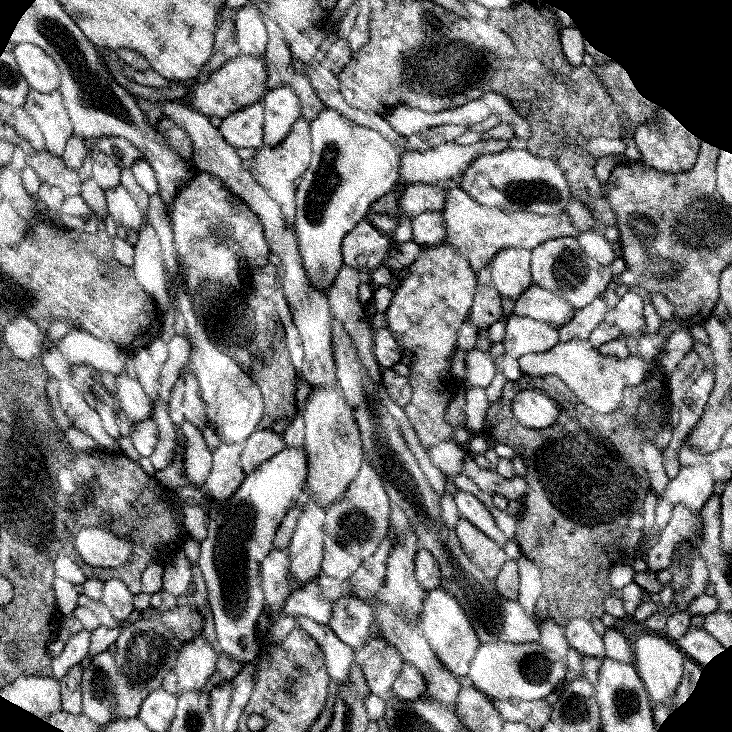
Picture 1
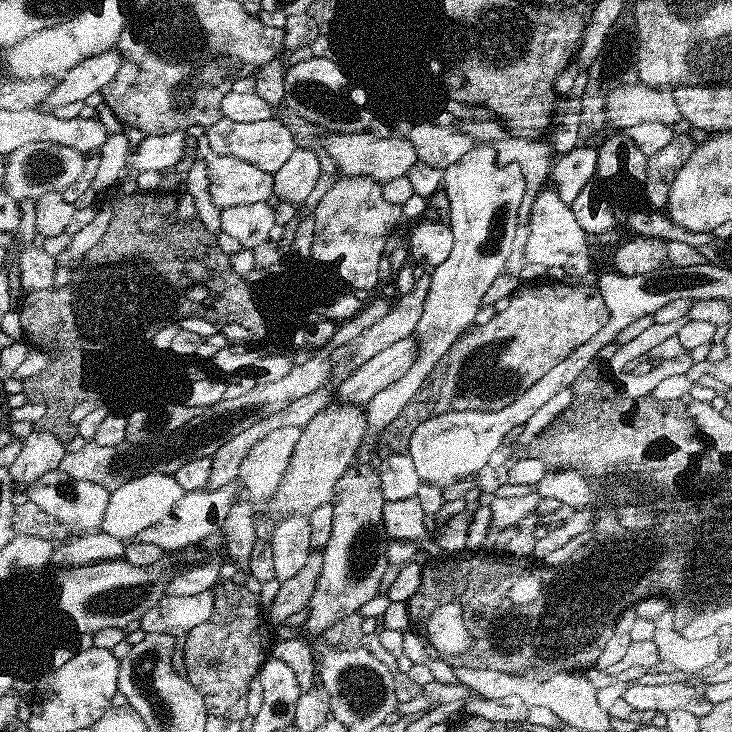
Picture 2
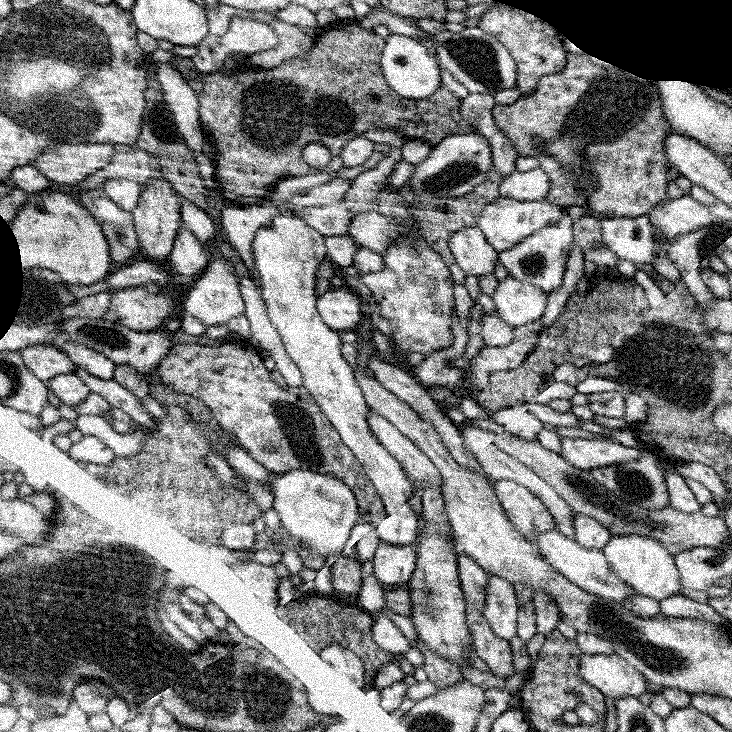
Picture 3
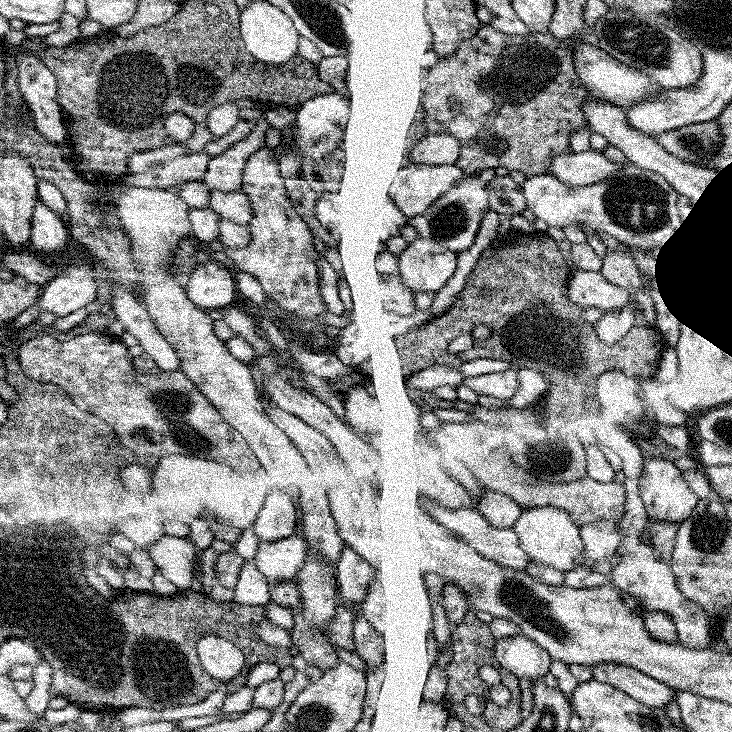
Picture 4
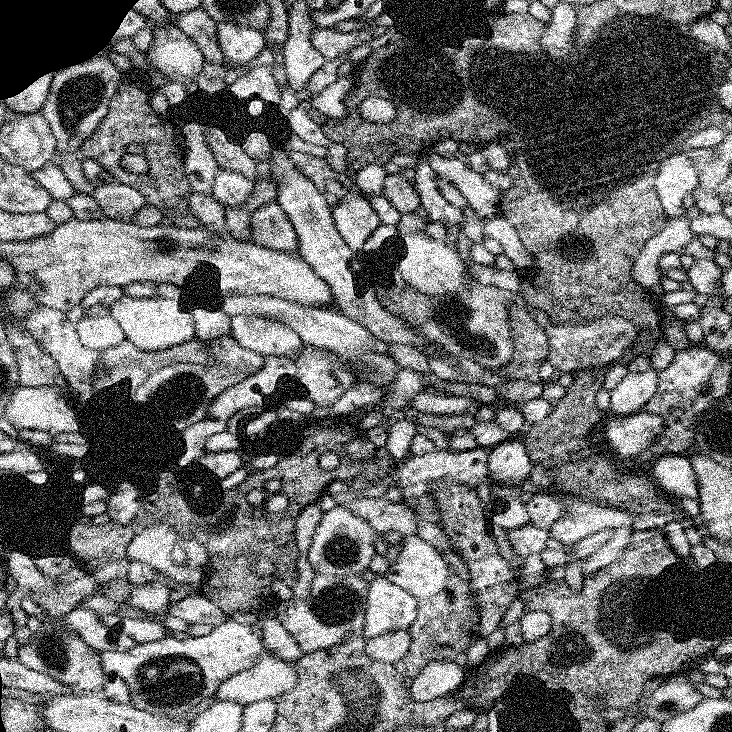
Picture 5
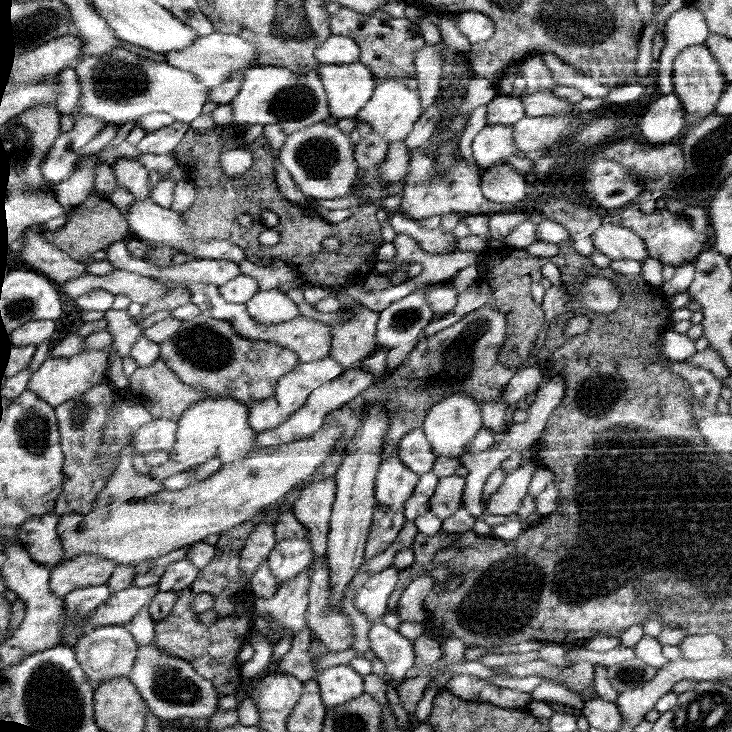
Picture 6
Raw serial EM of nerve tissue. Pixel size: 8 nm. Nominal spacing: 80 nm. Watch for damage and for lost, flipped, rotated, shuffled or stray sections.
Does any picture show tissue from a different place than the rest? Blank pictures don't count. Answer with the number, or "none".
none

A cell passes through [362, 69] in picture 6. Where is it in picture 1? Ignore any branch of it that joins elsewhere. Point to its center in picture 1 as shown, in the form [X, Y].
[560, 266]

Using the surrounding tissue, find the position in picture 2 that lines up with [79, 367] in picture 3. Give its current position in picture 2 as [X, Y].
[693, 312]

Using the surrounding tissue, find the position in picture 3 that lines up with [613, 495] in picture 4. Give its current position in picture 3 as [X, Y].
[701, 526]

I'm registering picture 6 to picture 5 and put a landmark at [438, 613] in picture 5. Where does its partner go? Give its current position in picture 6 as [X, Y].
[391, 66]

